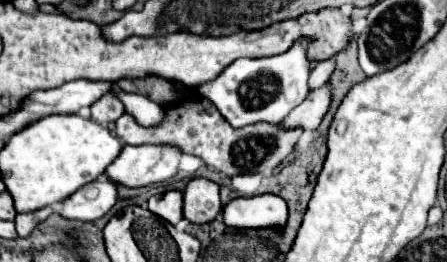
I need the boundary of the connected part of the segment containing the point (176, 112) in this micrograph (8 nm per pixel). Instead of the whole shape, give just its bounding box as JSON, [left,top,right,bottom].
[115,89,302,175]

